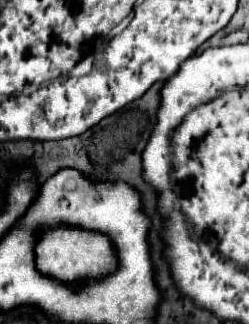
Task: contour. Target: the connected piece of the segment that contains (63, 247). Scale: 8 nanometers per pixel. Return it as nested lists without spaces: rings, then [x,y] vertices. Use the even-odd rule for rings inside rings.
[[[70,226],[44,230],[36,244],[36,258],[38,258],[36,268],[44,268],[46,274],[66,284],[72,284],[78,278],[100,278],[116,268],[114,250],[106,236],[92,234],[80,228],[70,228]]]

